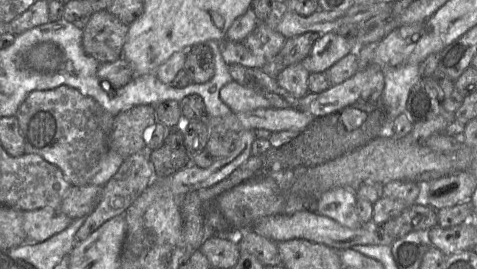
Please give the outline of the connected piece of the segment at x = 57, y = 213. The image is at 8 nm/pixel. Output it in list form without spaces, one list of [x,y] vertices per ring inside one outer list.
[[[60,208],[23,211],[23,229],[27,242],[41,243],[65,230],[72,220]]]

